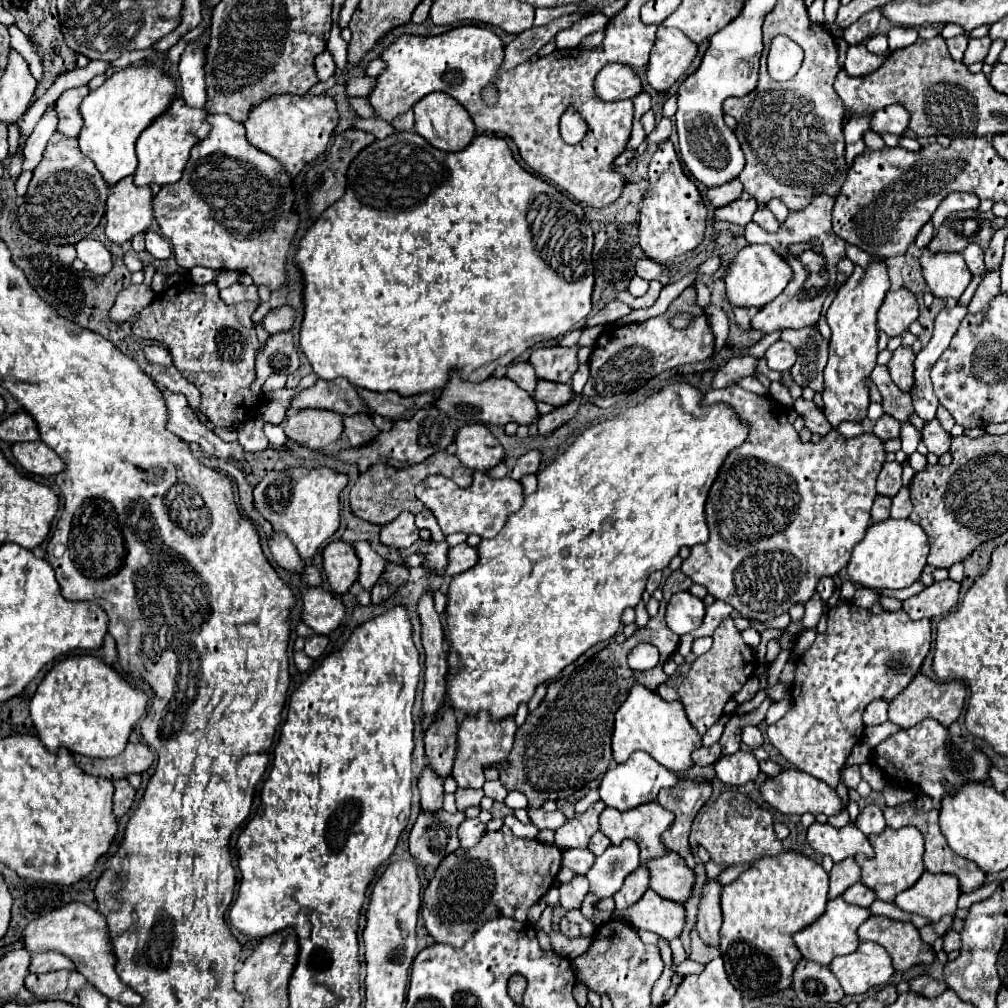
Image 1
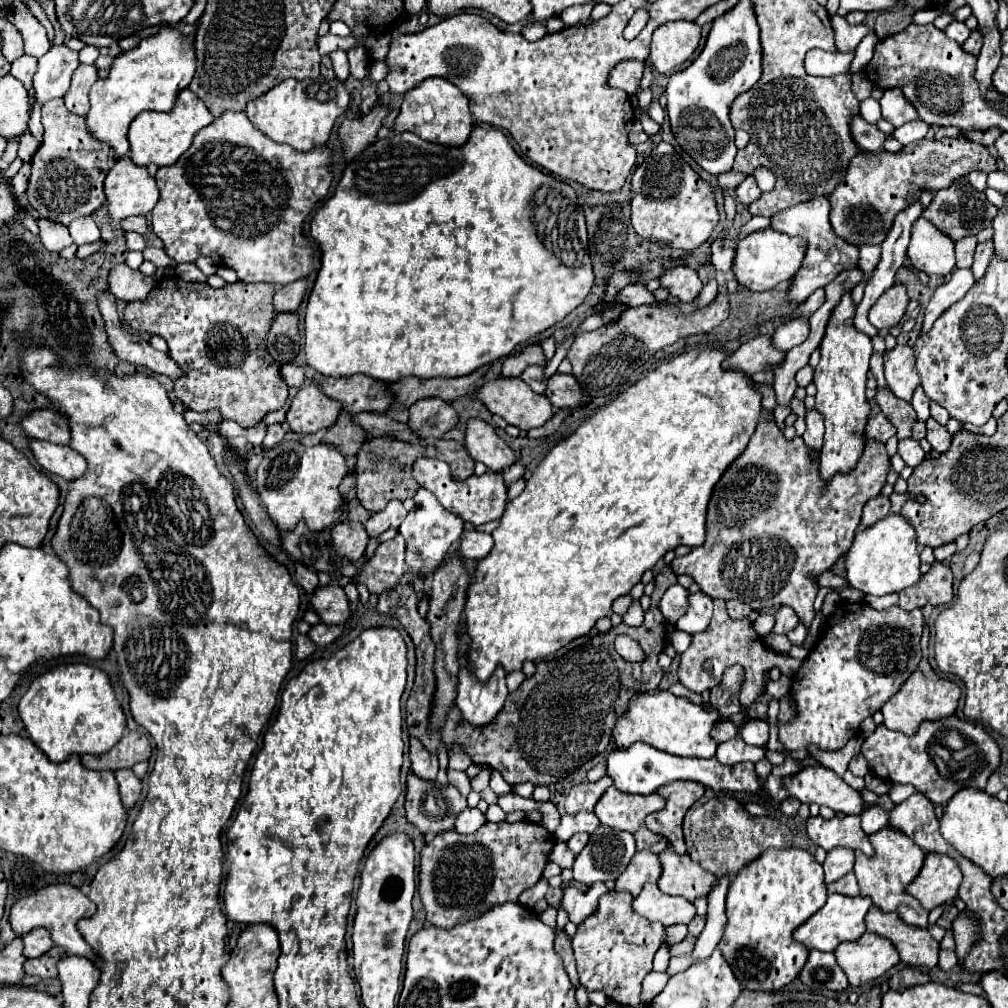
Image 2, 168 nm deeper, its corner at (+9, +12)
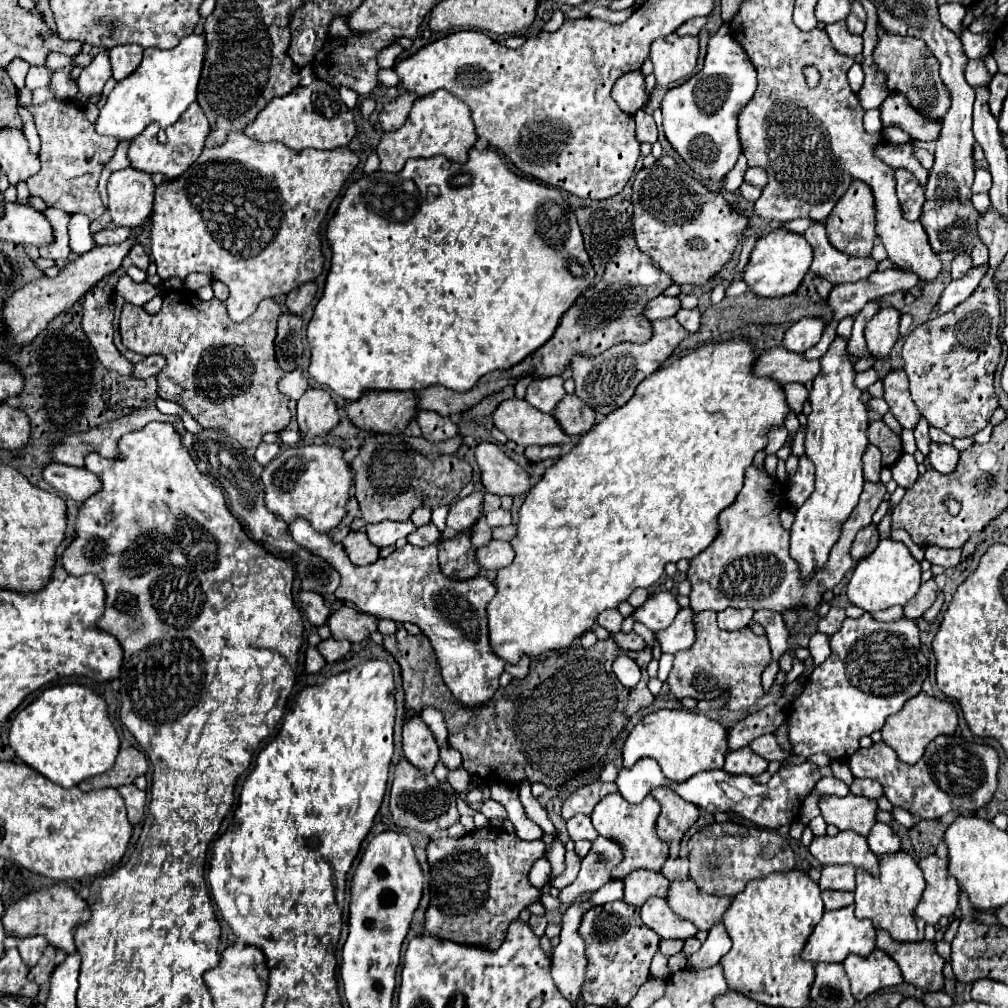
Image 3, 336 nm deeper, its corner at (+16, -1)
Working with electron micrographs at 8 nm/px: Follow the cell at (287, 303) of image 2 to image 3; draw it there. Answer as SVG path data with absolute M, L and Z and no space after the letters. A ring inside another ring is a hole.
M306 282L300 288L292 290L286 296L286 310L288 310L288 314L300 316L306 310L306 306L314 300L314 294L316 294L316 284L314 282Z

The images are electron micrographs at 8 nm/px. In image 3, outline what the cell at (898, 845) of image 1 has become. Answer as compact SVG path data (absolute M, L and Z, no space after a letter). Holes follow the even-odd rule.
M894 852L880 856L880 876L870 876L864 870L856 870L856 916L872 920L874 928L890 932L898 942L918 942L924 938L924 922L916 926L914 908L924 892L924 876L916 860L906 852Z

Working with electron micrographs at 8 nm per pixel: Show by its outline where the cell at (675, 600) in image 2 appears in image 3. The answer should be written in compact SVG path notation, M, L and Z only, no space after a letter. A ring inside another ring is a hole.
M658 592L656 596L648 598L640 608L634 610L634 618L642 622L652 632L668 628L672 624L674 616L678 614L680 606L676 602L676 596L670 592Z

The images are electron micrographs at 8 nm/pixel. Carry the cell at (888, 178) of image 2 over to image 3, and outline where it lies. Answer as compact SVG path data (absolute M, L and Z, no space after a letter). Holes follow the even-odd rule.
M854 180L848 192L838 200L836 208L826 218L828 240L834 244L834 248L838 248L848 256L870 256L876 240L874 228L876 228L876 212L874 212L872 190L862 180Z

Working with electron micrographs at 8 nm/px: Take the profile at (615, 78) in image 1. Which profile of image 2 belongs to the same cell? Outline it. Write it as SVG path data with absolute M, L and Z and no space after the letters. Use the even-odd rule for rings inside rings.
M623 61L611 69L609 85L623 89L627 95L635 95L639 91L639 83L643 77L643 61Z

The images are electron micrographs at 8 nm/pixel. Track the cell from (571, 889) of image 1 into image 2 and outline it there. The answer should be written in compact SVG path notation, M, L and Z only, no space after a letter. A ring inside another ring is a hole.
M595 883L587 891L579 889L567 889L563 891L563 903L561 907L569 913L569 921L575 925L581 925L589 915L595 913L599 897L607 893L605 883Z

